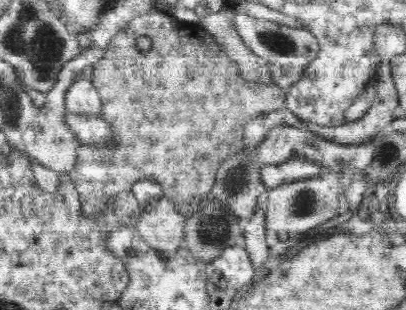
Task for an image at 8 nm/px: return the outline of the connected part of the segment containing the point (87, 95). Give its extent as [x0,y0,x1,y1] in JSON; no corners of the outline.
[65,78,101,116]

